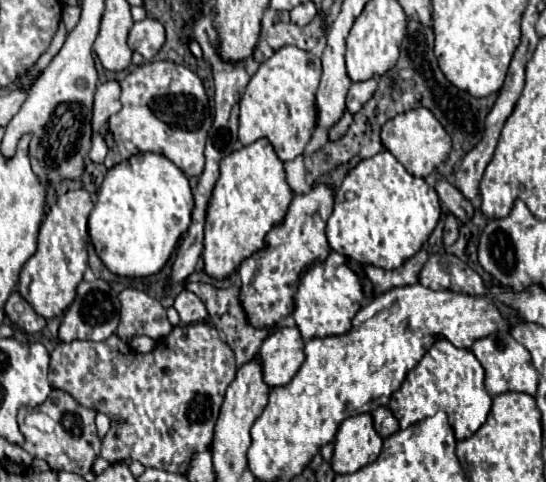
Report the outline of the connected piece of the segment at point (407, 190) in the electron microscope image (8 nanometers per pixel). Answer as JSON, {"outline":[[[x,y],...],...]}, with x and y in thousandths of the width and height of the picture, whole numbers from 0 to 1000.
{"outline":[[[700,311],[696,320],[663,332],[634,361],[626,386],[615,398],[612,440],[601,452],[597,490],[608,519],[615,519],[619,527],[645,535],[659,548],[681,548],[703,560],[722,560],[736,552],[744,535],[755,535],[773,515],[780,494],[788,494],[788,485],[802,469],[802,456],[806,456],[806,411],[799,394],[777,369],[755,365],[711,311]]]}

